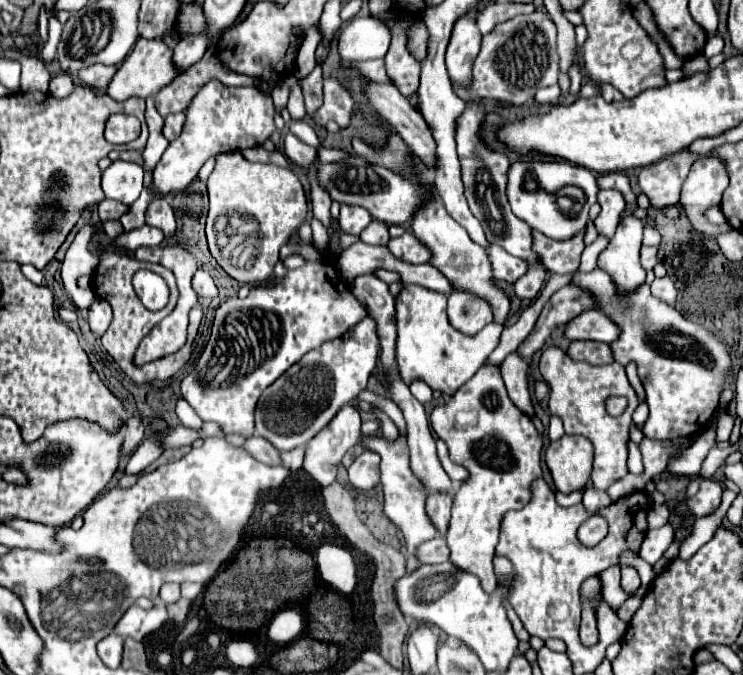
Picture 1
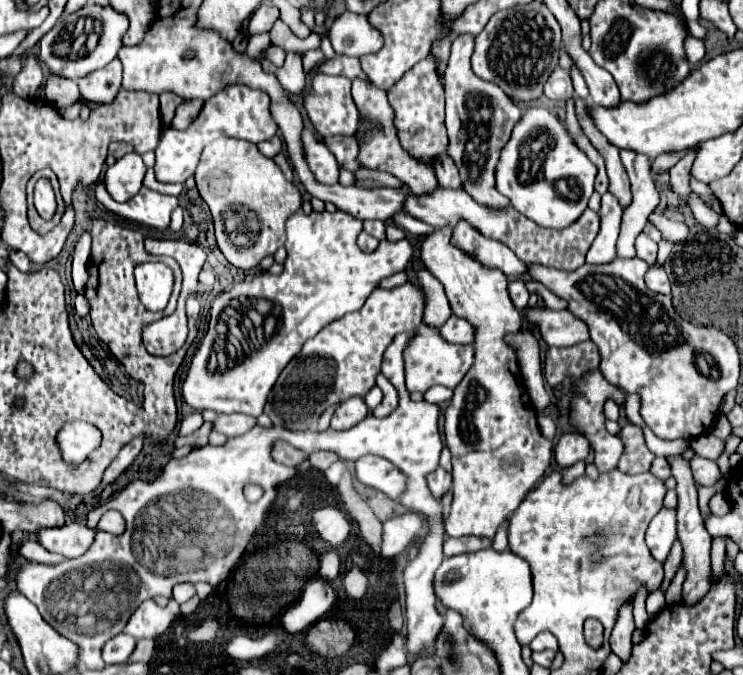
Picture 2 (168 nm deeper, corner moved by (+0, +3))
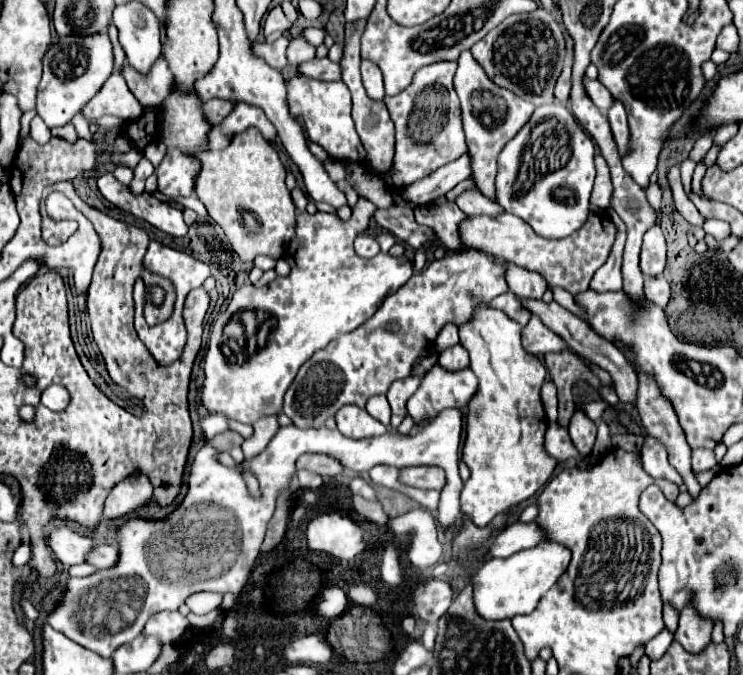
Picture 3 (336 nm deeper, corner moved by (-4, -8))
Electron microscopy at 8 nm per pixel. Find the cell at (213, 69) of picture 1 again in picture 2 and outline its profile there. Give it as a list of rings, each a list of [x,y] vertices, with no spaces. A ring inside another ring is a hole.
[[[170,92],[160,96],[160,114],[162,114],[162,122],[166,126],[170,126],[172,118],[174,118],[174,112],[176,112],[176,106],[182,104],[182,102],[184,102],[184,98],[180,98],[176,94],[170,94]]]

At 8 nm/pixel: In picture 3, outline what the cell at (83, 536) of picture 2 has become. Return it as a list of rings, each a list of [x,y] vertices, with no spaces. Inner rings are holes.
[[[94,545],[92,551],[86,555],[86,563],[94,565],[96,569],[106,569],[116,563],[116,547],[112,545]]]

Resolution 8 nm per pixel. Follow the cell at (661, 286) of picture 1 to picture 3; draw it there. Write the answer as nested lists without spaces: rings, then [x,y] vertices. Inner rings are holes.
[[[646,277],[644,279],[644,295],[654,301],[656,305],[660,307],[666,307],[668,301],[670,301],[670,285],[664,277],[658,277],[658,279],[650,279]]]

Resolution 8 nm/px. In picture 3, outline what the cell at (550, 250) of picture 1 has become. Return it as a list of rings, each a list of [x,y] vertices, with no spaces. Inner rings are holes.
[[[500,213],[496,217],[468,215],[458,225],[458,235],[464,247],[480,249],[496,259],[510,261],[522,269],[540,273],[550,287],[562,287],[576,295],[578,291],[588,289],[592,275],[608,259],[616,229],[606,213],[590,213],[586,223],[578,231],[574,231],[574,235],[568,235],[564,239],[542,239],[534,233],[532,227],[528,227],[528,223],[522,223],[522,219],[518,219],[516,215]]]

